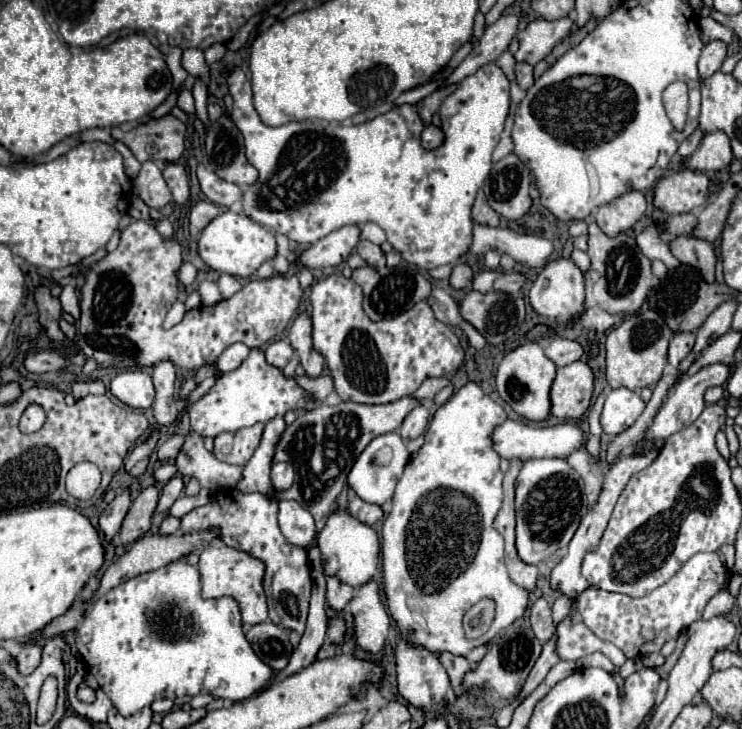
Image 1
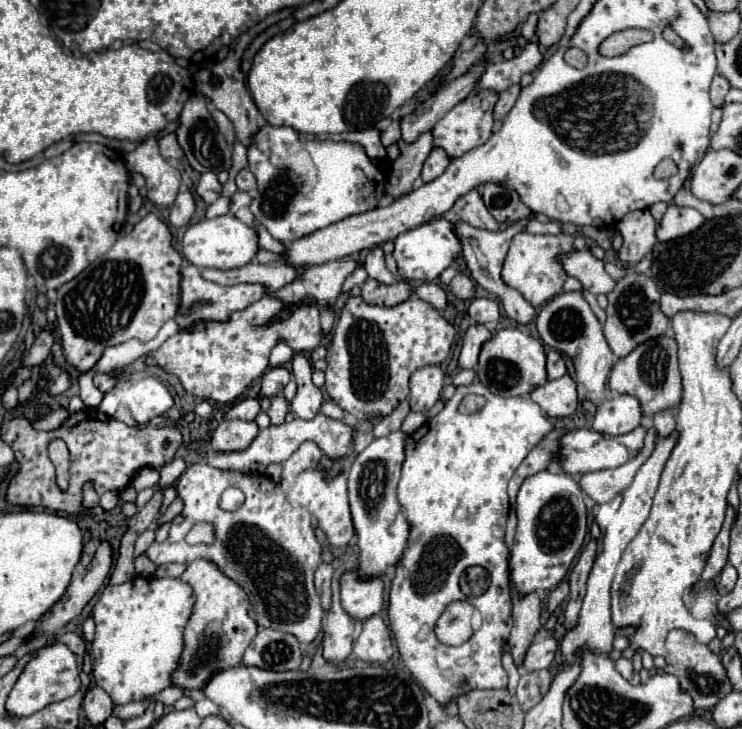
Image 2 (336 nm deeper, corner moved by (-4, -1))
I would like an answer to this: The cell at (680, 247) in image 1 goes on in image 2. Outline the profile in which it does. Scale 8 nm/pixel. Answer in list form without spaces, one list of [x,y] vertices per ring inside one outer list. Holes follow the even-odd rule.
[[[669,206],[661,224],[659,224],[659,228],[657,228],[657,238],[661,242],[675,240],[679,236],[685,236],[685,234],[697,230],[697,226],[701,226],[703,222],[705,222],[705,218],[695,208]]]

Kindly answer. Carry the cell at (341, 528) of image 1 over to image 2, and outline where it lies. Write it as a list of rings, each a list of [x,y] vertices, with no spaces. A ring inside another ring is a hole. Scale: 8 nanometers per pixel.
[[[345,572],[341,576],[341,606],[355,618],[365,620],[383,610],[383,582],[381,578],[361,580],[357,572]]]

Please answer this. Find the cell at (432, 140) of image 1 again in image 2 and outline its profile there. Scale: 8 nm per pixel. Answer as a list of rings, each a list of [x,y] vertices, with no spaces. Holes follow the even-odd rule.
[[[433,148],[433,152],[429,154],[429,158],[425,160],[425,166],[423,166],[423,174],[421,174],[423,182],[431,182],[431,180],[439,178],[445,172],[445,168],[449,166],[449,162],[451,162],[449,156],[441,148]]]

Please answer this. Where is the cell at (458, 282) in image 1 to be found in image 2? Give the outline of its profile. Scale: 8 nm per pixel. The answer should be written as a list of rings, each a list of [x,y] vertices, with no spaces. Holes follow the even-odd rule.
[[[457,274],[453,280],[451,280],[451,292],[461,298],[461,300],[471,300],[473,294],[475,294],[475,282],[465,276],[465,274]]]

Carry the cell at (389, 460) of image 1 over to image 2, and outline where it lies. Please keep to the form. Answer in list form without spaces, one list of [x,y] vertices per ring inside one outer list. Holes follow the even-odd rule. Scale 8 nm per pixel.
[[[401,430],[371,442],[353,462],[349,470],[349,506],[357,534],[359,564],[357,574],[363,580],[385,574],[387,566],[395,566],[403,558],[409,538],[409,522],[397,502],[397,482],[405,458],[405,434]]]

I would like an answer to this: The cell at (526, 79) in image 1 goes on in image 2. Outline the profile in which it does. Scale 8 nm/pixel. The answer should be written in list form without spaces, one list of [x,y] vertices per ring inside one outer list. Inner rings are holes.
[[[515,84],[515,86],[511,86],[509,90],[505,90],[505,92],[501,92],[499,94],[499,100],[497,100],[497,104],[495,104],[495,110],[493,110],[493,118],[495,120],[503,120],[503,116],[513,108],[513,104],[515,104],[515,100],[517,100],[517,96],[519,96],[519,84]]]

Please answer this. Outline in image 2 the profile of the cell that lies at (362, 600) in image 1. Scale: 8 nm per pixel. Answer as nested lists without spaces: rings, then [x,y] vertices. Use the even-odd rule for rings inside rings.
[[[381,616],[363,622],[363,632],[353,644],[353,656],[363,662],[387,662],[393,656],[391,632]]]

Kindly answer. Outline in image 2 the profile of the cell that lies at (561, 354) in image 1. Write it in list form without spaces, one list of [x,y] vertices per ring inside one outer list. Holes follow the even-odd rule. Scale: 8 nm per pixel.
[[[551,350],[547,354],[547,378],[549,380],[555,380],[555,378],[561,378],[567,374],[567,368],[565,368],[565,360],[561,358],[559,352]]]

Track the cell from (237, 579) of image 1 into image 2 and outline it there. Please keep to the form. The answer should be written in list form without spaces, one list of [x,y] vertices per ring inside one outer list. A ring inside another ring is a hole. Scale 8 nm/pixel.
[[[191,562],[187,570],[179,576],[179,580],[193,588],[195,604],[183,632],[185,648],[181,652],[177,670],[173,670],[171,674],[171,684],[185,690],[185,694],[193,696],[195,692],[201,692],[207,686],[213,674],[241,664],[245,648],[257,634],[257,624],[247,612],[249,598],[243,592],[243,588],[225,574],[221,574],[213,562]]]

